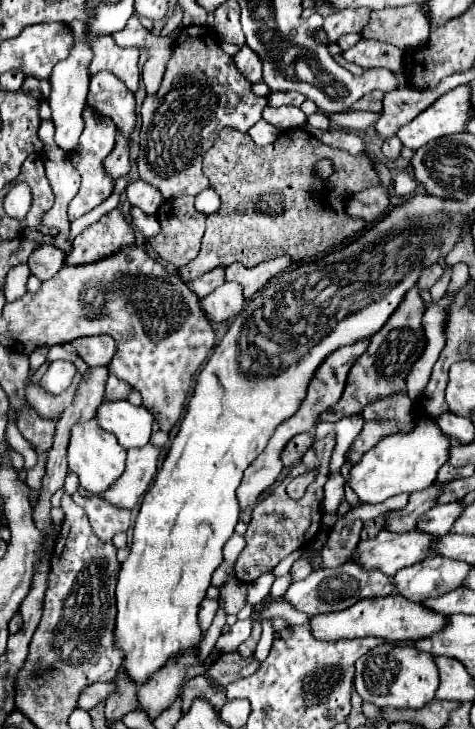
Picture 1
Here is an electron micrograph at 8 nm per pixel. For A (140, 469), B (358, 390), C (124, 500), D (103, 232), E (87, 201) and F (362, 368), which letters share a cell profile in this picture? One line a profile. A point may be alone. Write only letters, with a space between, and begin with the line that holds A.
A C
B F
D
E

